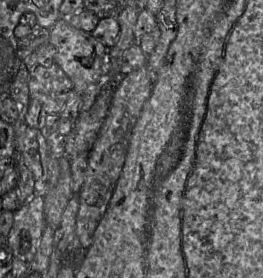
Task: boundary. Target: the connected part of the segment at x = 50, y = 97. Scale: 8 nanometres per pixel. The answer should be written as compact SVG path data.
M59 66L37 67L29 73L30 100L38 101L47 115L60 115L73 85Z

